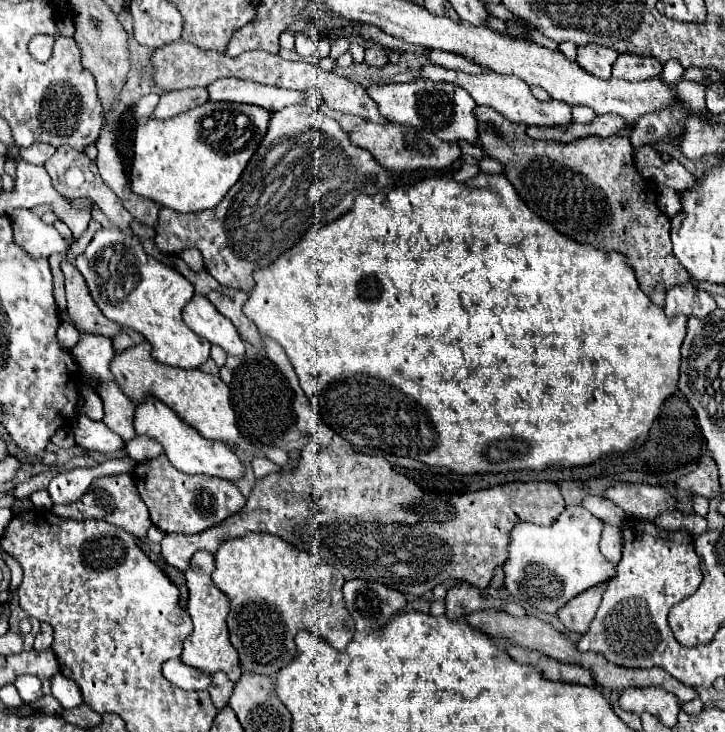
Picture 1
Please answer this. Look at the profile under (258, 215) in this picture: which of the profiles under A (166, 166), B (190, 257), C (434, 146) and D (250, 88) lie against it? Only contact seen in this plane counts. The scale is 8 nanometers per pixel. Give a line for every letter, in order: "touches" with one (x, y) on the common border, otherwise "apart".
A: touches (231, 187)
B: touches (198, 251)
C: touches (372, 155)
D: touches (287, 106)

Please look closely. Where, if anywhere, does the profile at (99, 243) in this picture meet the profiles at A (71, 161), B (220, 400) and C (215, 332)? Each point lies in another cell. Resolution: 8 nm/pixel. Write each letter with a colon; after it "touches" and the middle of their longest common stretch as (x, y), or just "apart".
A: touches (118, 228)
B: touches (165, 363)
C: touches (189, 327)

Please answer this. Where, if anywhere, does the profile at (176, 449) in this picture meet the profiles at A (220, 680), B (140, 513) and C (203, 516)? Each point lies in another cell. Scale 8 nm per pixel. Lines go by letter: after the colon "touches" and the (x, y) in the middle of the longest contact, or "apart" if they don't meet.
A: apart
B: apart
C: touches (194, 473)

